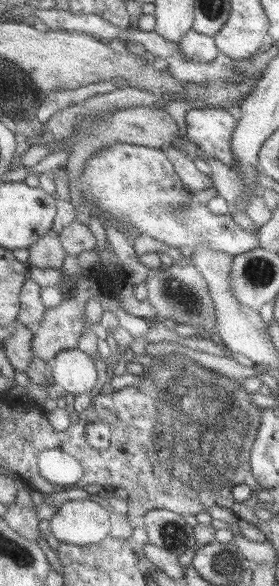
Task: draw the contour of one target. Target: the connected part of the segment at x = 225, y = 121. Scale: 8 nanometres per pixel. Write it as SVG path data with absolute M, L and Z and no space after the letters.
M206 106L190 109L186 114L186 135L188 135L209 157L219 158L235 168L233 155L233 134L237 117L223 106Z

